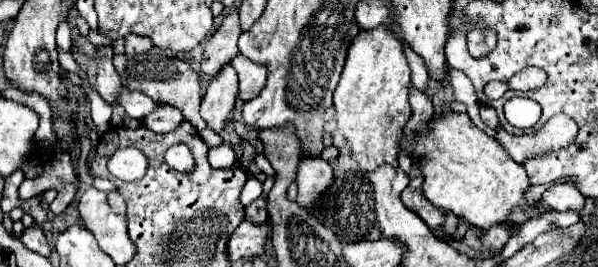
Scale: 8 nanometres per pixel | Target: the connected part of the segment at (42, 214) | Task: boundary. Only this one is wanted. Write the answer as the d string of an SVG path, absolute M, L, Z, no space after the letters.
M32 197L32 199L24 201L22 209L24 209L28 215L32 215L32 217L36 219L38 227L42 227L42 225L46 223L46 215L48 215L48 211L42 207L42 203L40 203L40 197Z

